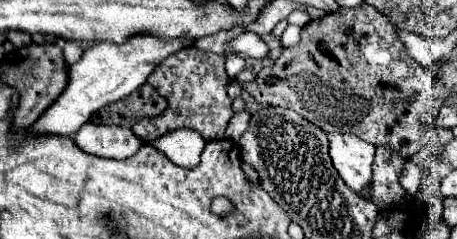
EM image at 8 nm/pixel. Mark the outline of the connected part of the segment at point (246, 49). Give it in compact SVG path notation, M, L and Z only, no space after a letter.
M250 31L228 41L224 49L226 49L226 53L236 53L236 55L242 55L242 57L252 57L252 59L264 59L270 51L268 45L260 39L260 35L250 33Z

